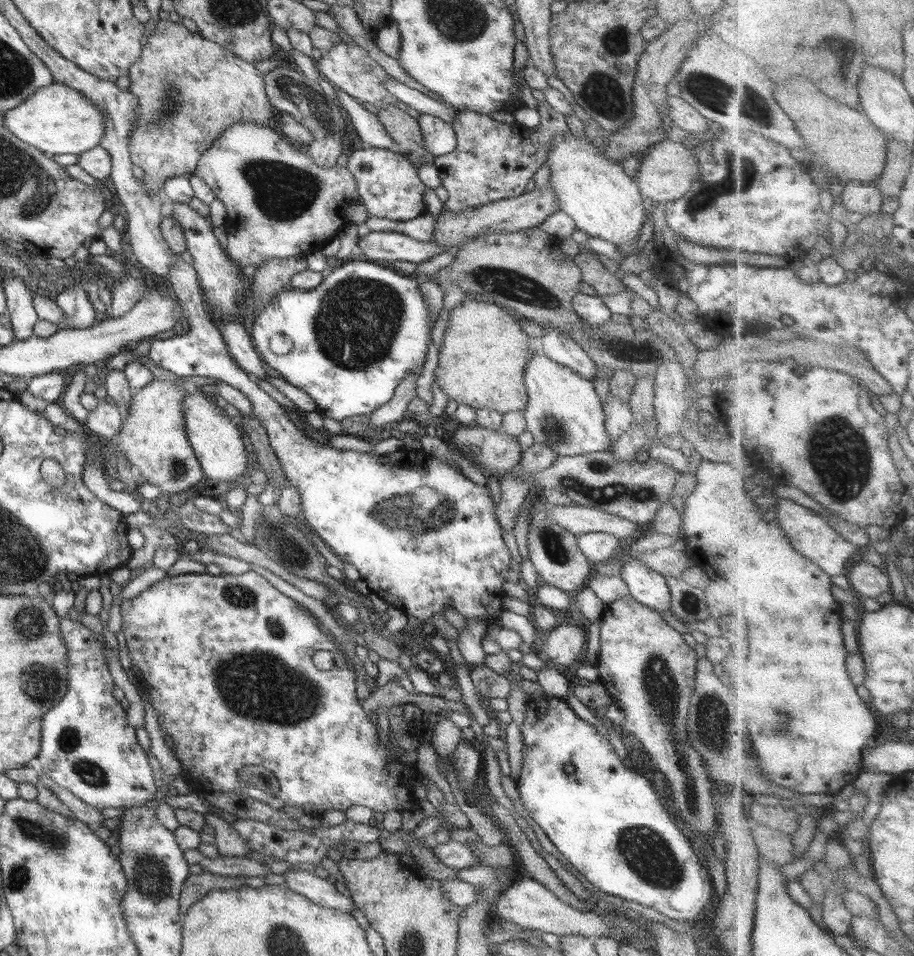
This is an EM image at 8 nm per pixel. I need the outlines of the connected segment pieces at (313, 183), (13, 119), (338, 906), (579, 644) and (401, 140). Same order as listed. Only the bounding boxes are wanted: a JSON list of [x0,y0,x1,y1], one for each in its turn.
[[193,122,359,270],[4,83,104,154],[283,867,355,915],[535,625,587,666],[376,104,435,167]]

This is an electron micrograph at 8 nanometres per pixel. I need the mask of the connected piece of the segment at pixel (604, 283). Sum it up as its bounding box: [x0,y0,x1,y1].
[573,252,627,296]

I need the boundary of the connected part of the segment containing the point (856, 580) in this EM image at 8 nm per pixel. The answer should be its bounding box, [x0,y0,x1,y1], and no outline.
[849,561,892,598]

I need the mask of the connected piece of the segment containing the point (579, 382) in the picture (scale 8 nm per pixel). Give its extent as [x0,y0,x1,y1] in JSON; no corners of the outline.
[524,353,612,456]

